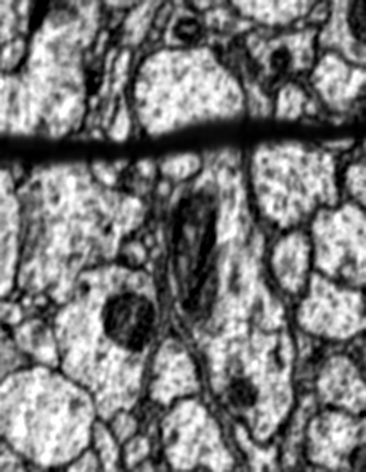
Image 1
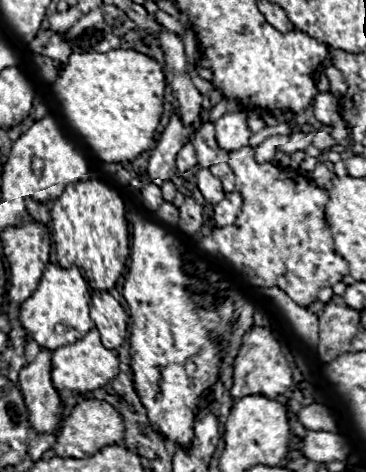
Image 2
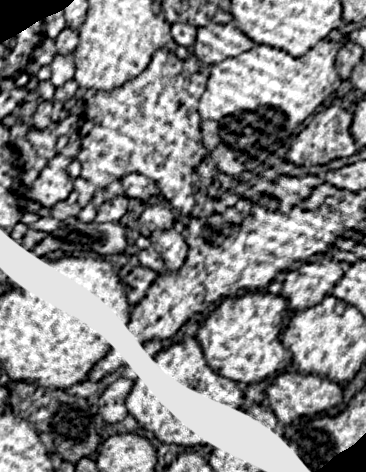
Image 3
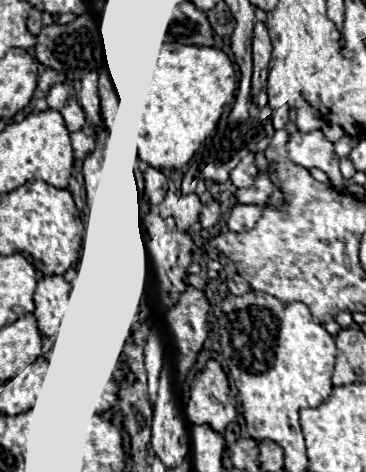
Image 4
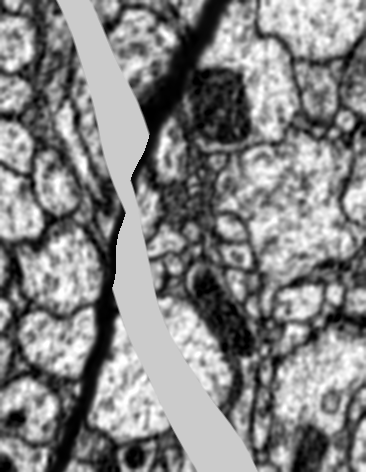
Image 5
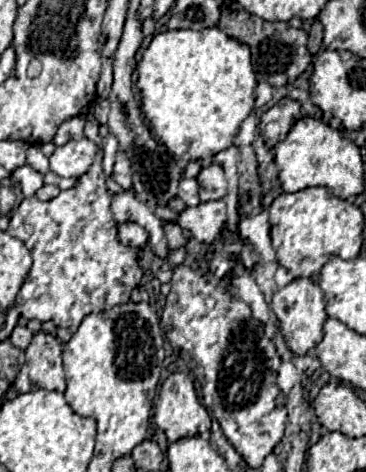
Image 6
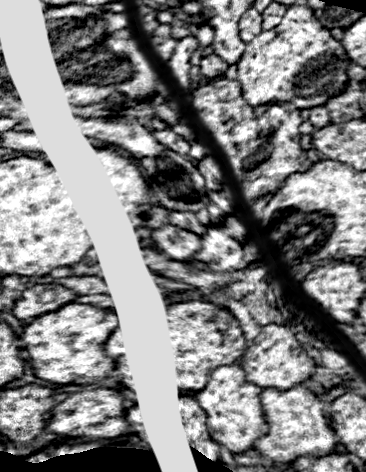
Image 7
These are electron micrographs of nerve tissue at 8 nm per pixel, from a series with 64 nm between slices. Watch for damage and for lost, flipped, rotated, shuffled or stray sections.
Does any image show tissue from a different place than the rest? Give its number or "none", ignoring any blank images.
none

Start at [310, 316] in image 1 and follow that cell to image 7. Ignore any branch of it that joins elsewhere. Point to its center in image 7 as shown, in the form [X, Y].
[301, 428]

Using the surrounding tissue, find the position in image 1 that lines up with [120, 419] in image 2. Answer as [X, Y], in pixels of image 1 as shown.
[317, 383]

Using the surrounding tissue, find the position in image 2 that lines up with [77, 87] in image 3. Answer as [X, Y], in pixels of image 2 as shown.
[340, 179]

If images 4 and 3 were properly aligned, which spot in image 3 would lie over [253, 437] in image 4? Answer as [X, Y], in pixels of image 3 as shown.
[344, 78]

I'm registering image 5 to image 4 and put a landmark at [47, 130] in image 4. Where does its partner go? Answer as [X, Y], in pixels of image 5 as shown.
[74, 366]

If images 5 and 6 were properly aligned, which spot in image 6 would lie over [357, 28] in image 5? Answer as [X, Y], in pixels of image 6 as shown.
[0, 418]

